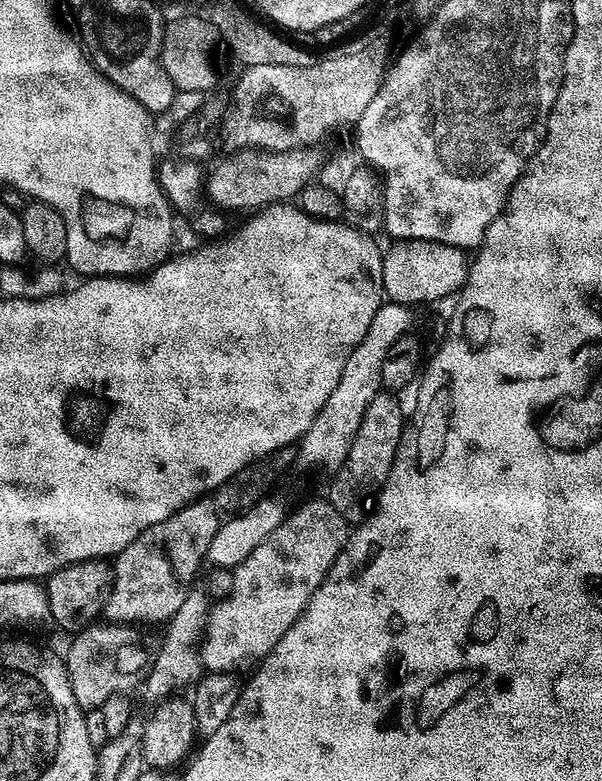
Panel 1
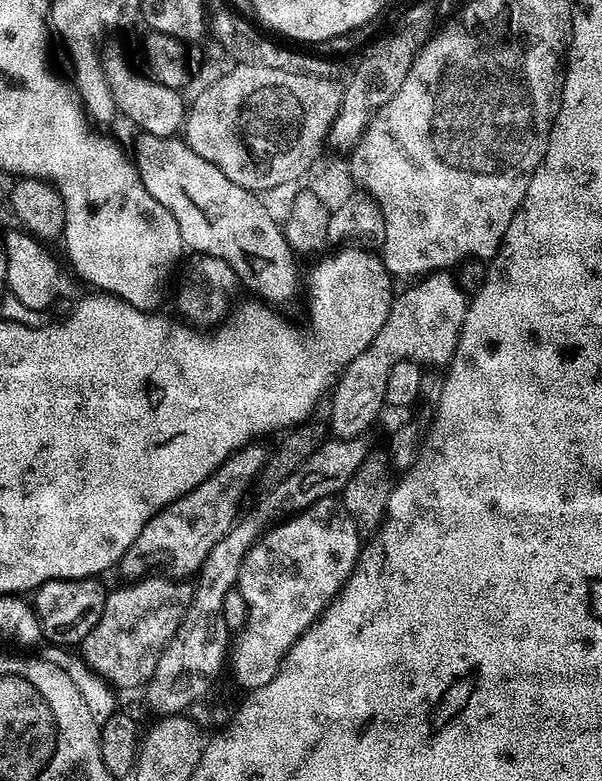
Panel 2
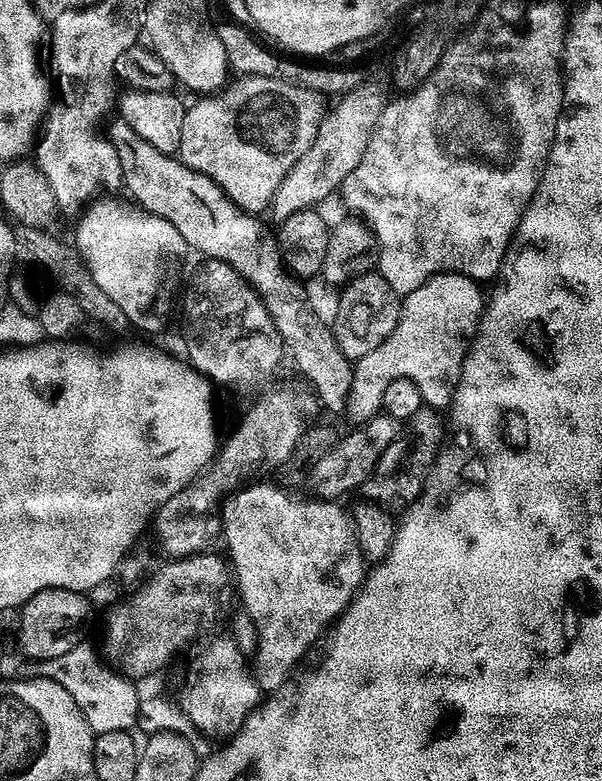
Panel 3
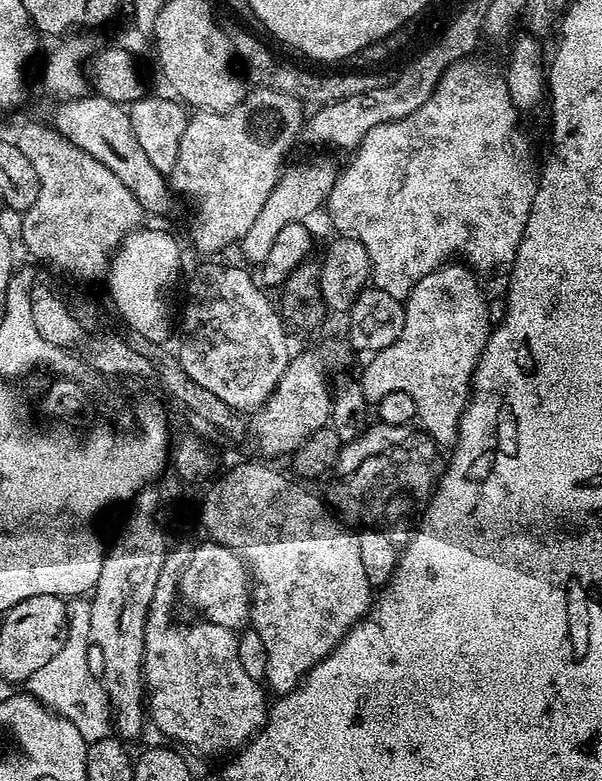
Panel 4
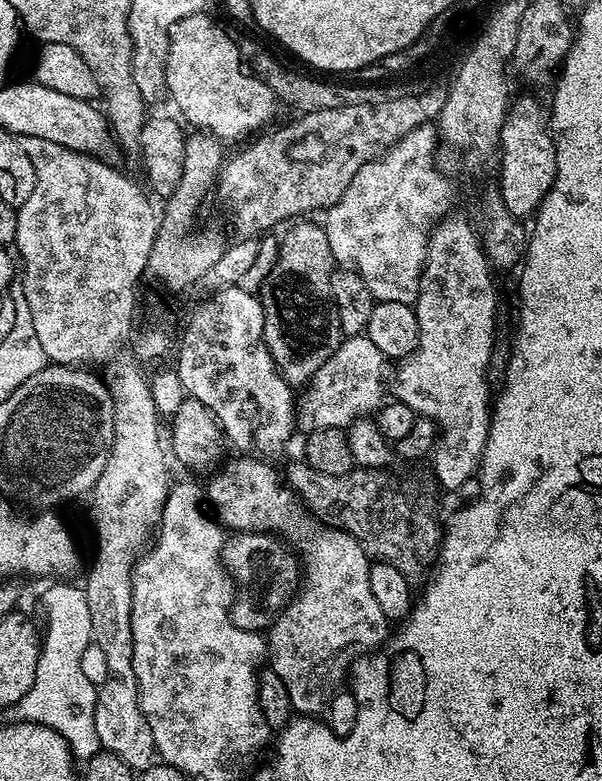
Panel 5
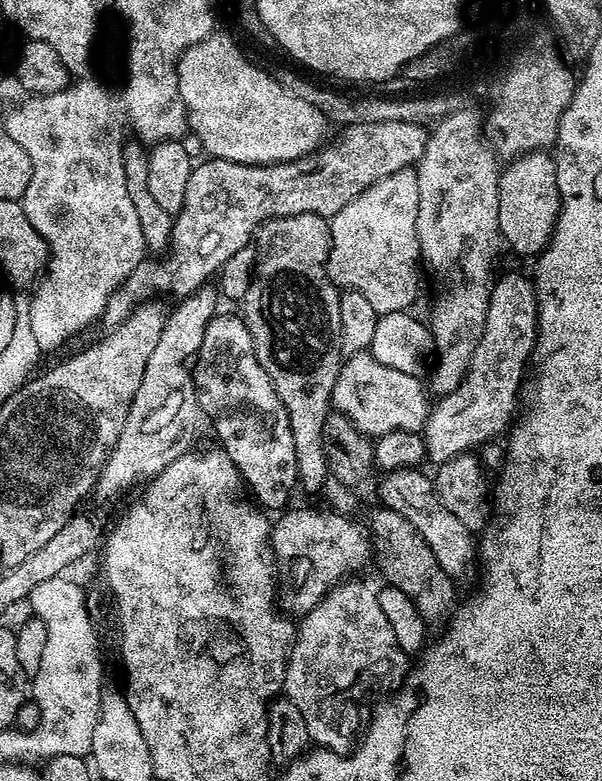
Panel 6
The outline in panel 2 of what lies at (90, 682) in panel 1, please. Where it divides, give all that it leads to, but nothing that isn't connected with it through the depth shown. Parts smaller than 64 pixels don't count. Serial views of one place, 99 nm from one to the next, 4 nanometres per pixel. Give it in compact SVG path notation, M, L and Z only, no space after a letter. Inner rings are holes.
M157 574L125 583L125 588L111 589L98 626L79 645L84 663L113 689L143 689L186 614L188 601L192 599L192 588L186 585Z

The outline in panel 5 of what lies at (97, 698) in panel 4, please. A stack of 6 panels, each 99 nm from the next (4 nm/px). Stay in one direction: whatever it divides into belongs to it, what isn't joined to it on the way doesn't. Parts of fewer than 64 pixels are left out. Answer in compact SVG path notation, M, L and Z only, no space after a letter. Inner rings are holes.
M52 582L44 592L44 612L48 615L48 633L45 631L40 645L38 670L30 690L14 706L21 721L41 724L58 734L68 744L77 761L87 762L96 752L101 751L98 730L94 726L96 709L95 683L91 684L80 673L80 660L76 651L83 644L91 645L90 606L86 602L83 587L68 584L72 582Z

